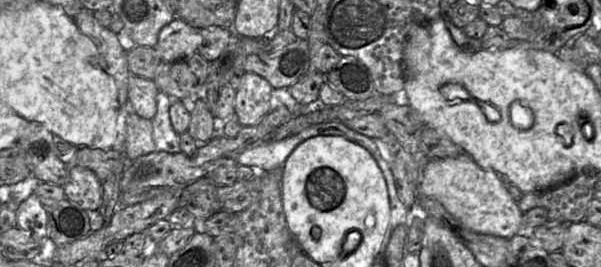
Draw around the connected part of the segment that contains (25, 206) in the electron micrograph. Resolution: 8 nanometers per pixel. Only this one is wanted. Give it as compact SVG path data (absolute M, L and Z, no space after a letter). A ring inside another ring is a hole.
M33 193L23 200L17 211L17 227L29 232L36 240L47 237L48 212Z

